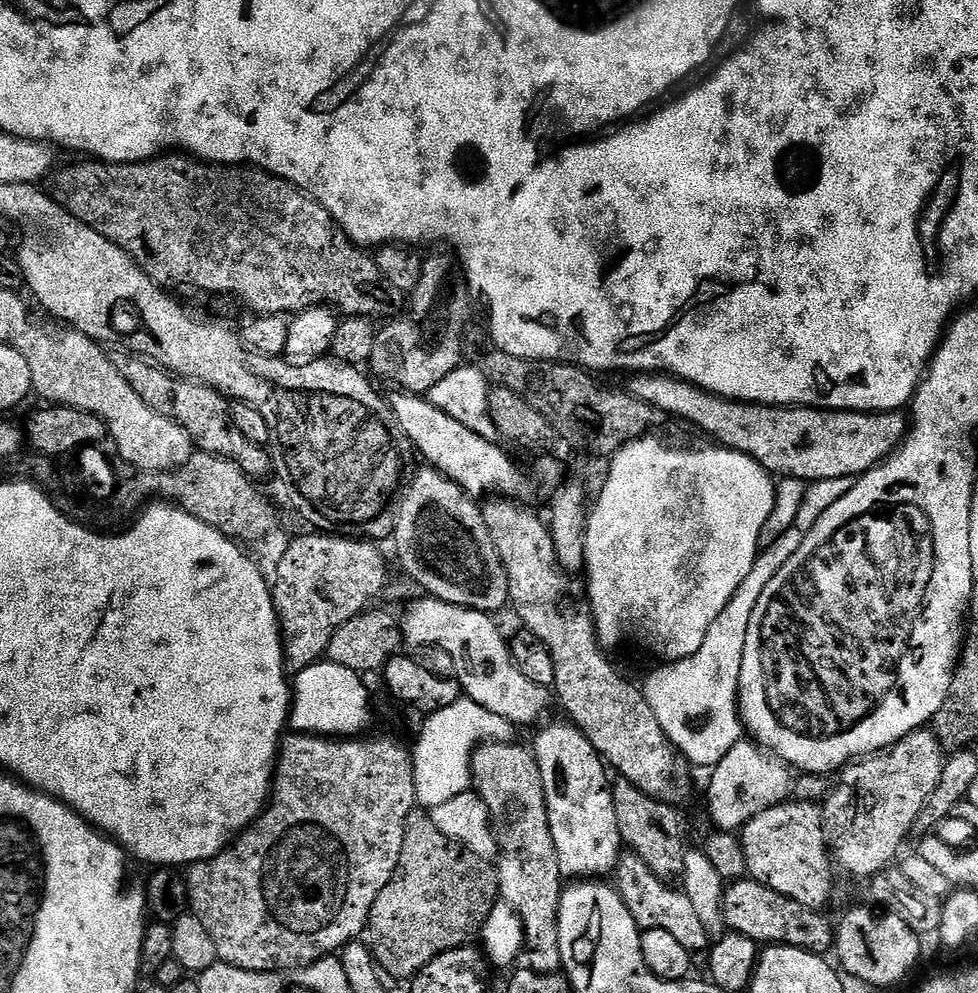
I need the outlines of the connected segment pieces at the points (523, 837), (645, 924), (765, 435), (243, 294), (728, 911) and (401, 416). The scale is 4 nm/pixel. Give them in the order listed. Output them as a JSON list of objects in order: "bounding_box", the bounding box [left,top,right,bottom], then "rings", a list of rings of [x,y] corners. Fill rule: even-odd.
[{"bounding_box":[471,742,562,973],"rings":[[[489,742],[479,745],[472,753],[471,787],[488,807],[490,823],[496,834],[499,852],[494,867],[496,879],[500,882],[499,899],[516,911],[524,928],[523,963],[533,972],[559,973],[556,915],[562,877],[558,870],[558,854],[550,834],[546,794],[535,751],[516,743]]]},{"bounding_box":[614,855,710,954],"rings":[[[621,855],[619,862],[616,864],[614,887],[619,892],[622,902],[626,902],[626,910],[630,910],[630,914],[634,914],[634,922],[640,929],[667,930],[677,942],[682,942],[682,946],[686,946],[688,952],[693,954],[707,953],[710,947],[710,937],[706,926],[702,926],[702,921],[698,919],[698,914],[686,893],[679,887],[671,888],[672,886],[669,881],[657,878],[650,870],[650,866],[646,866],[646,862],[642,862],[642,858],[637,856]]]},{"bounding_box":[626,374,906,482],"rings":[[[636,374],[629,380],[632,380],[626,385],[629,395],[662,410],[665,417],[691,426],[697,433],[713,436],[717,445],[757,460],[776,478],[789,476],[805,482],[840,480],[843,476],[859,478],[883,464],[906,436],[906,420],[900,417],[899,411],[838,412],[745,404],[743,400],[725,400],[689,380],[678,380],[667,374]]]},{"bounding_box":[50,154,397,322],"rings":[[[164,154],[159,158],[143,160],[141,164],[84,163],[88,164],[72,164],[69,168],[62,170],[60,168],[51,177],[50,195],[52,199],[57,200],[70,214],[74,214],[74,218],[78,218],[82,222],[86,222],[86,226],[98,230],[98,234],[102,234],[102,238],[114,242],[114,246],[122,246],[122,250],[126,250],[126,254],[130,254],[130,258],[134,258],[134,262],[141,270],[155,284],[159,284],[165,290],[189,288],[192,292],[205,292],[208,296],[233,296],[238,303],[245,304],[252,314],[261,316],[284,316],[285,314],[302,312],[305,308],[319,308],[321,306],[331,306],[337,313],[343,314],[345,317],[367,317],[372,322],[380,322],[393,315],[392,307],[395,306],[397,297],[379,272],[375,259],[359,244],[355,244],[341,228],[336,227],[336,219],[317,200],[313,200],[301,188],[294,187],[288,180],[283,180],[280,176],[273,176],[271,172],[266,172],[263,168],[234,164],[210,164],[195,158],[185,158],[180,154]]]},{"bounding_box":[724,878,834,954],"rings":[[[745,878],[729,883],[724,889],[724,923],[760,946],[800,948],[804,952],[828,954],[834,948],[834,924],[820,916],[817,909],[807,908],[770,890],[758,880]]]},{"bounding_box":[390,391,524,498],"rings":[[[397,391],[396,397],[391,397],[390,407],[396,425],[400,428],[403,439],[408,440],[425,456],[427,463],[433,468],[437,468],[446,478],[450,478],[458,485],[462,491],[468,493],[473,498],[484,498],[489,494],[499,494],[504,498],[520,498],[524,492],[524,476],[516,469],[516,464],[499,448],[499,443],[482,438],[474,434],[474,430],[466,430],[462,422],[454,422],[450,414],[438,410],[427,398],[420,394]]]}]

